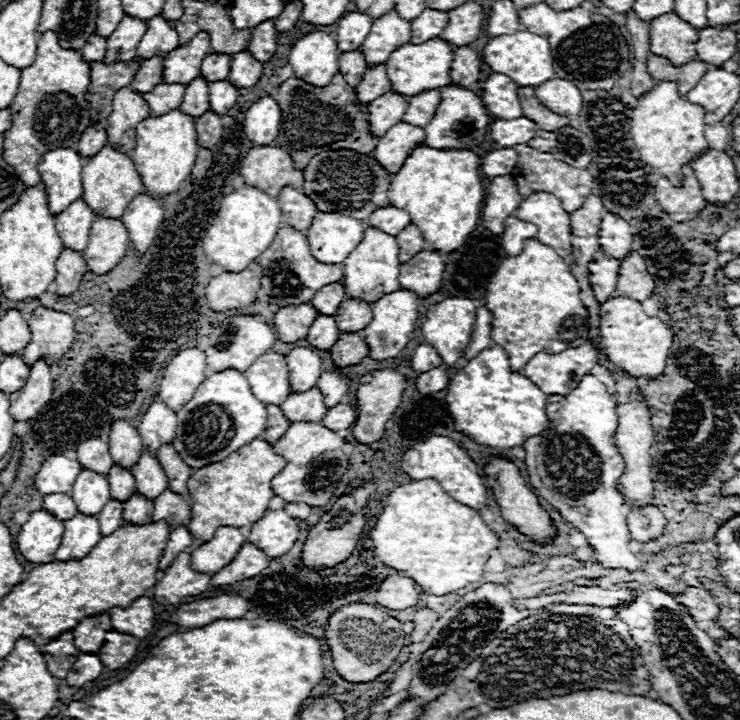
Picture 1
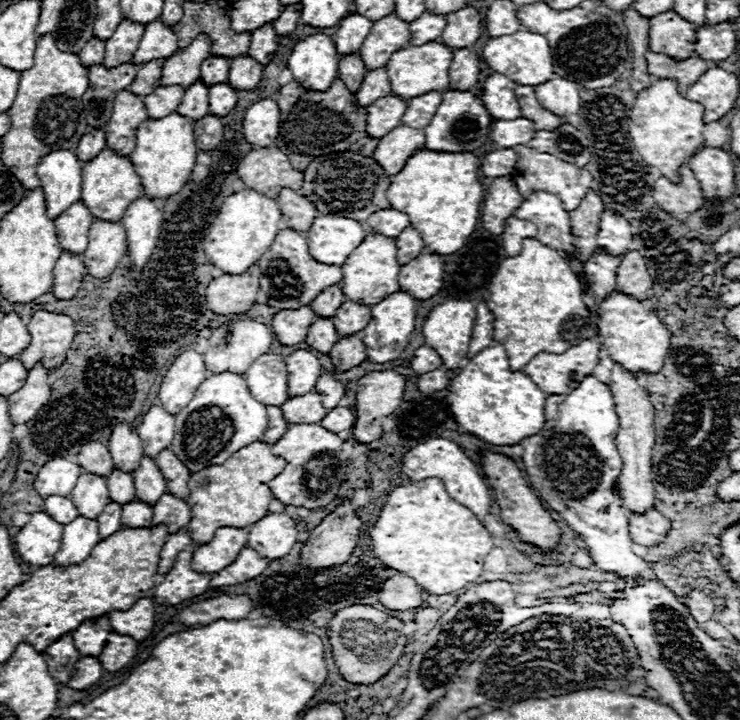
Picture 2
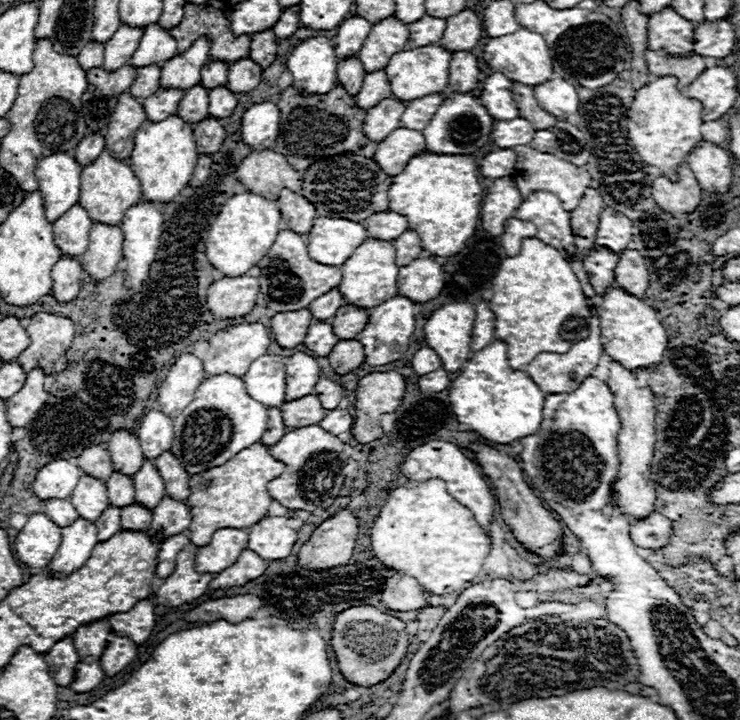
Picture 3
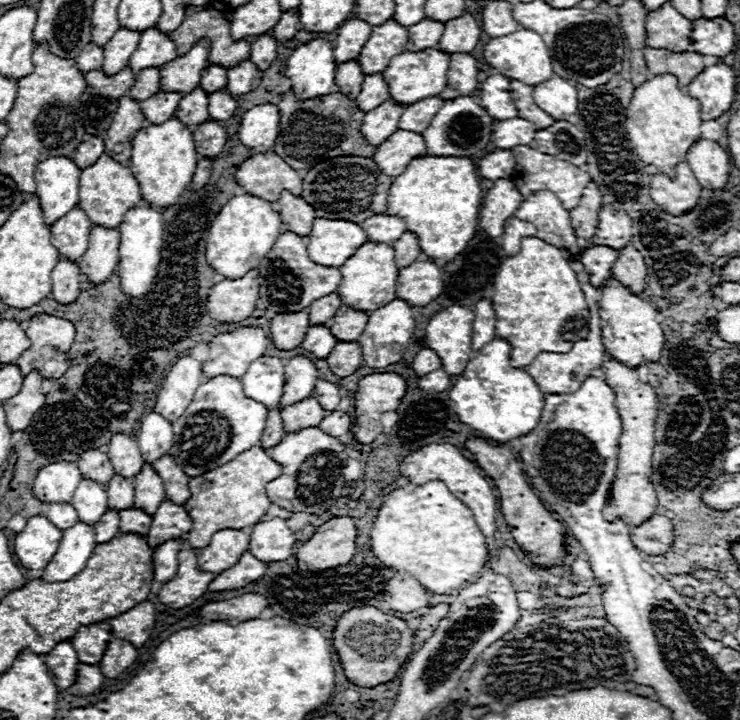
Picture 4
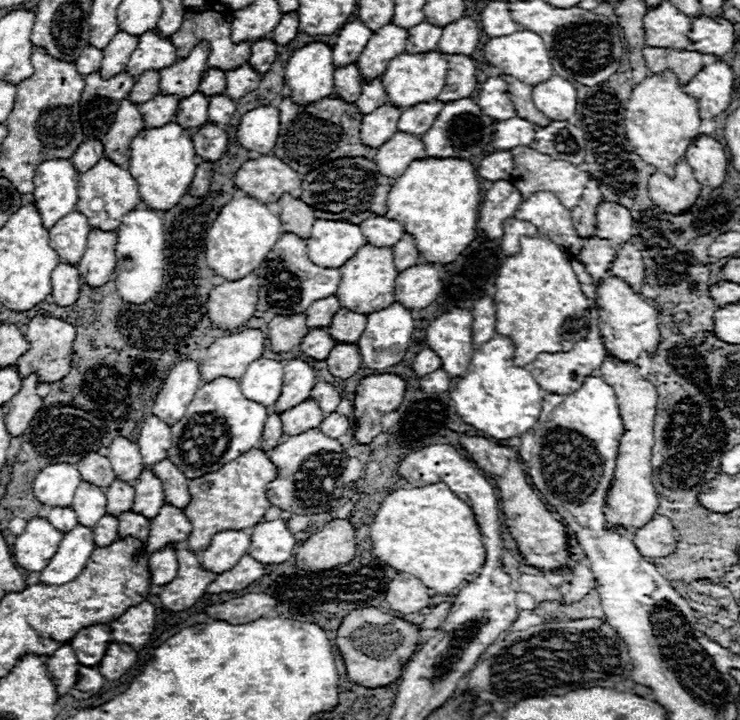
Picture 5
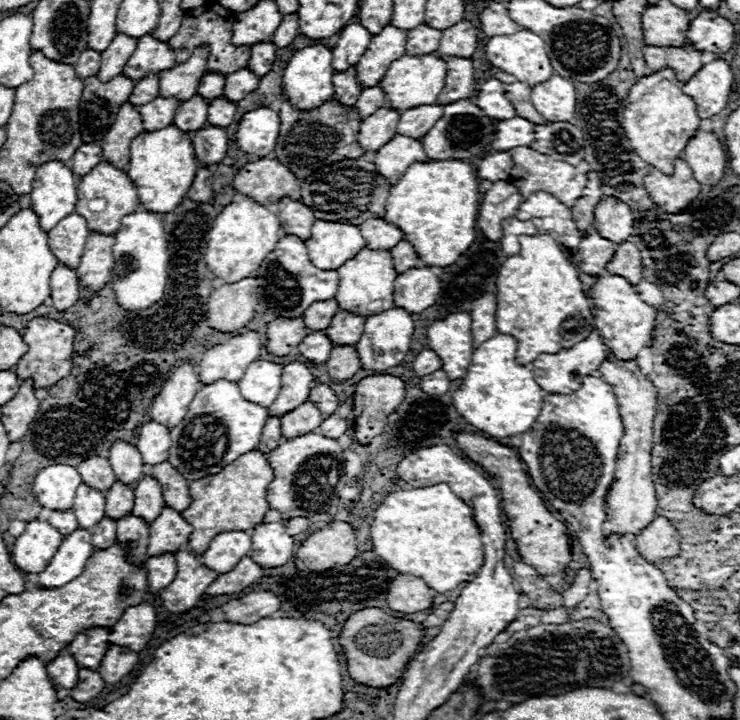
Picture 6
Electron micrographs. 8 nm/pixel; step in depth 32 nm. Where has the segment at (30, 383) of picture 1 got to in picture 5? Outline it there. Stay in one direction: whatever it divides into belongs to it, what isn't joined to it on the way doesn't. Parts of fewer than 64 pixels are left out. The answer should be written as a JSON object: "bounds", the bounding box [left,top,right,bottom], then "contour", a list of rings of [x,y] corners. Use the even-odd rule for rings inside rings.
{"bounds":[2,376,42,438],"contour":[[[36,376],[24,378],[20,392],[2,406],[4,424],[12,438],[22,436],[26,432],[26,428],[30,426],[34,414],[40,410],[42,398],[36,394],[36,388],[38,388]]]}

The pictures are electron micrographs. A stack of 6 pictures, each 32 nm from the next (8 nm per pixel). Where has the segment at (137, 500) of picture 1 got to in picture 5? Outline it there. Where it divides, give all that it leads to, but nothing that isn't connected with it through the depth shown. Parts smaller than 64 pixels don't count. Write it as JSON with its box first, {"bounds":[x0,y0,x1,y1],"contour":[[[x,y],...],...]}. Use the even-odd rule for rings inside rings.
{"bounds":[118,512,150,544],"contour":[[[124,512],[118,518],[118,538],[138,538],[142,544],[148,542],[148,530],[150,530],[150,522],[134,512]]]}

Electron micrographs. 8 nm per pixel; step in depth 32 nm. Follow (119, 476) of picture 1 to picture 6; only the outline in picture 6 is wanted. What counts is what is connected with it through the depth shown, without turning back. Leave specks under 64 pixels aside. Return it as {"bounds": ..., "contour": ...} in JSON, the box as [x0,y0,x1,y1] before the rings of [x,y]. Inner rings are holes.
{"bounds":[106,482,134,520],"contour":[[[114,482],[112,488],[106,492],[106,518],[120,520],[122,516],[130,514],[134,506],[134,490]]]}

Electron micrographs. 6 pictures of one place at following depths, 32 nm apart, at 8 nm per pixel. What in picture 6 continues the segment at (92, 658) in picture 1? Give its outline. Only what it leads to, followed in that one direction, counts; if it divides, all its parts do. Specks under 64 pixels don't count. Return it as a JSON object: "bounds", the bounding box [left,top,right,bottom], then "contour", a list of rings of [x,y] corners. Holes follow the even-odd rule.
{"bounds":[72,670,104,702],"contour":[[[80,670],[78,672],[78,684],[72,688],[72,698],[76,702],[90,702],[96,698],[104,688],[104,680],[100,678],[98,672],[92,670]]]}

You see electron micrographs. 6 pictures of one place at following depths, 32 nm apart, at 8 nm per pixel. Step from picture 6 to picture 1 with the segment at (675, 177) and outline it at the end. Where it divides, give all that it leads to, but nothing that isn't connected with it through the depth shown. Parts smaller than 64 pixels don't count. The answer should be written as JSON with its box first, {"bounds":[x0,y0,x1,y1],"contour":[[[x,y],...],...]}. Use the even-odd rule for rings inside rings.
{"bounds":[654,166,706,220],"contour":[[[690,166],[682,168],[682,186],[672,186],[666,178],[660,178],[654,188],[654,198],[662,206],[672,220],[690,220],[692,214],[704,208],[706,200],[702,196],[702,188],[694,170]]]}

